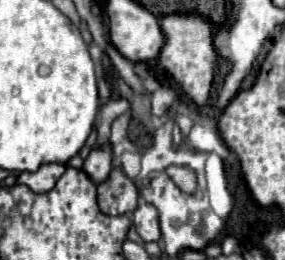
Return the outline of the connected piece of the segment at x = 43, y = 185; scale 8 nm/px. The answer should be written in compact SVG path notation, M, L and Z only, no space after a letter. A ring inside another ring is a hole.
M44 164L44 166L40 166L38 172L22 172L18 176L18 184L28 186L32 192L44 194L56 186L56 182L64 170L66 170L66 166L62 166L62 164Z

